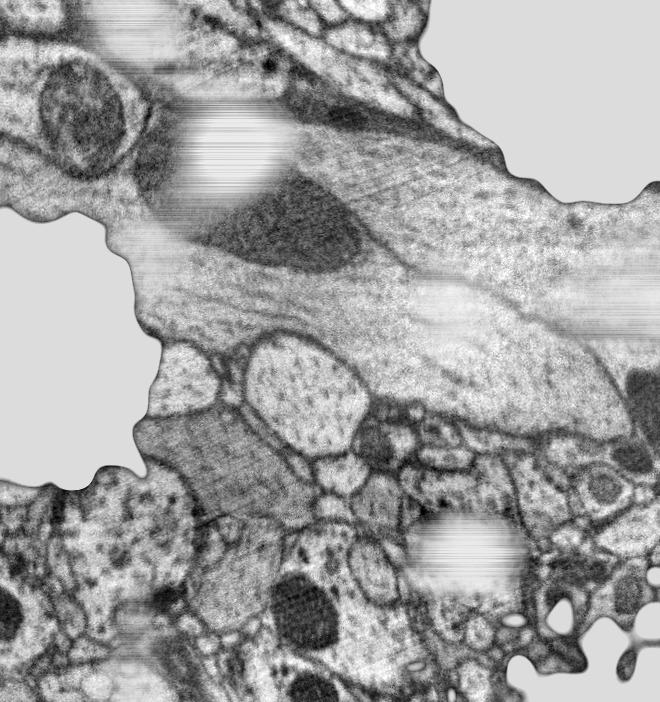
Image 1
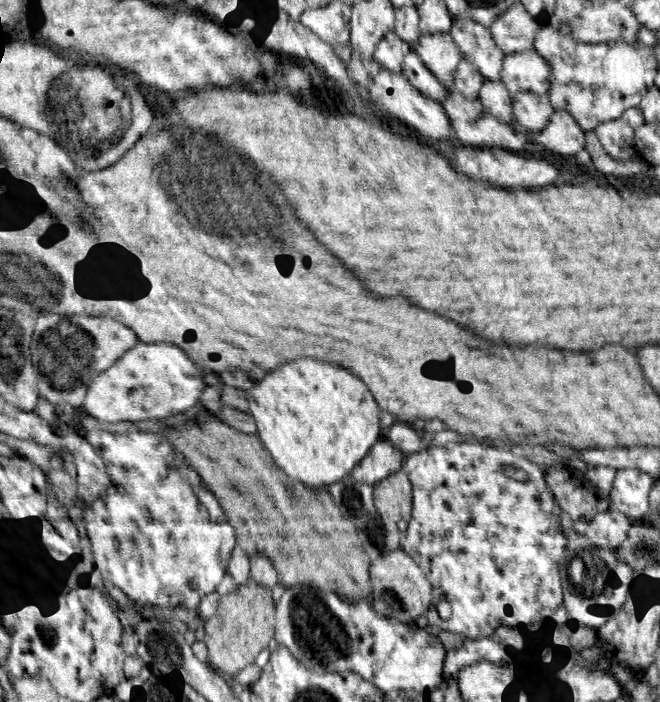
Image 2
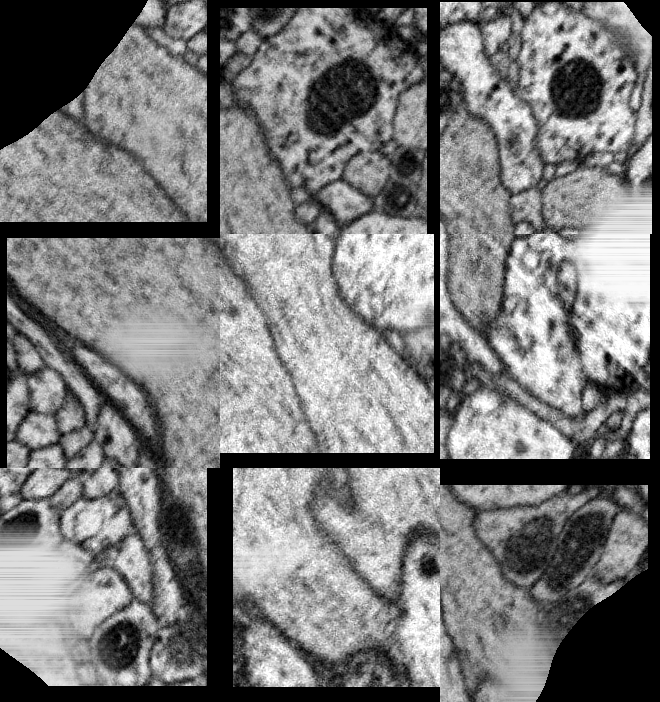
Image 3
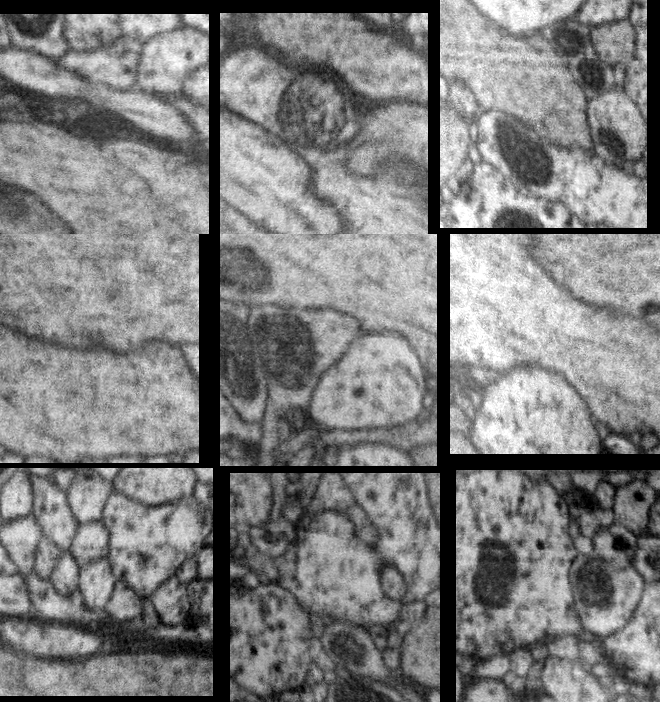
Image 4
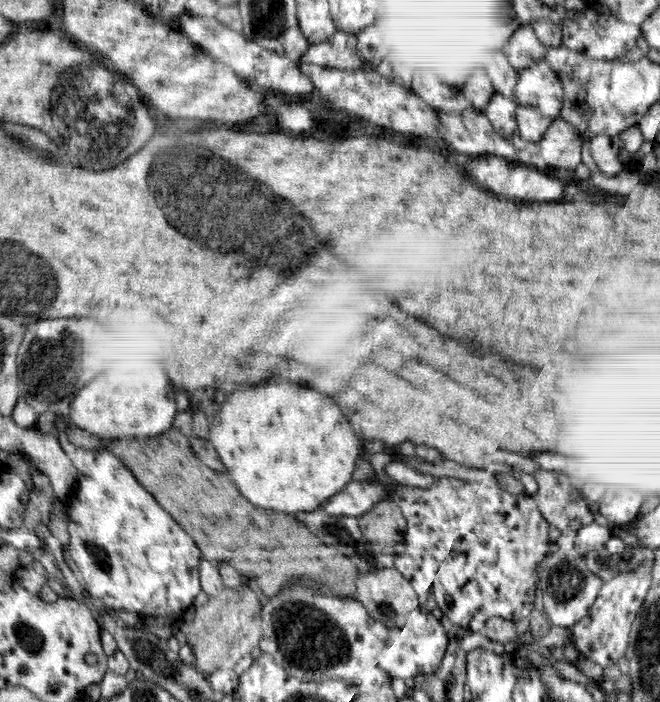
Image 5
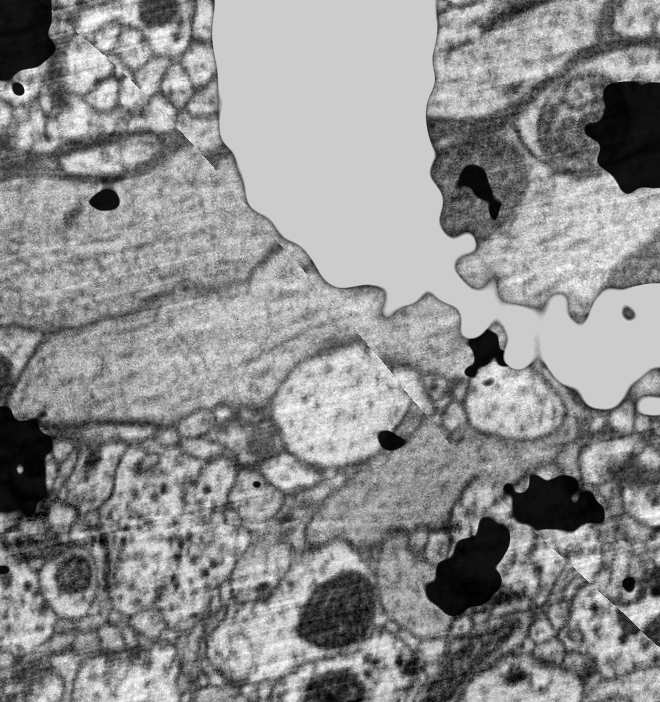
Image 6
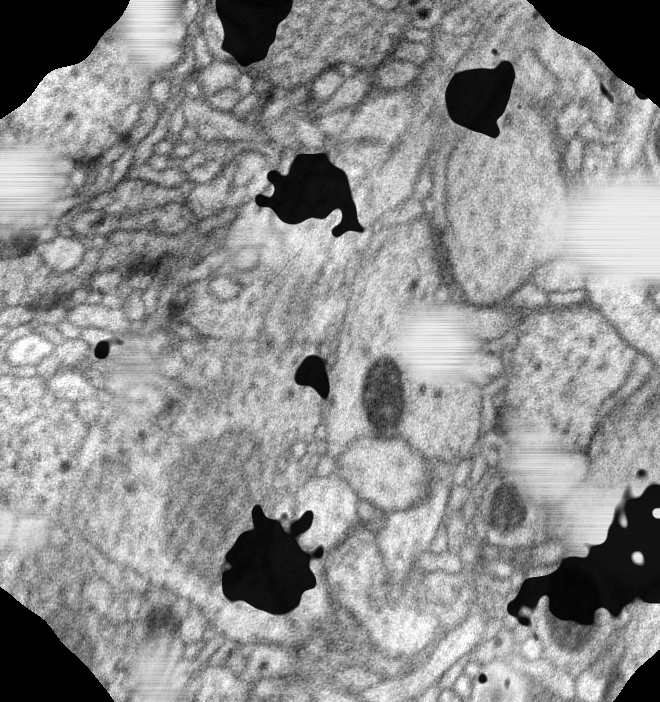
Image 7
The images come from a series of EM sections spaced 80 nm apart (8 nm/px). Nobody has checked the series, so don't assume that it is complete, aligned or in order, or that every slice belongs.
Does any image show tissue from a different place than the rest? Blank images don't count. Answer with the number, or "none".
7

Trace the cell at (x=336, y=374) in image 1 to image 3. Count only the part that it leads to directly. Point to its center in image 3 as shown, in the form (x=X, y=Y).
(x=393, y=255)

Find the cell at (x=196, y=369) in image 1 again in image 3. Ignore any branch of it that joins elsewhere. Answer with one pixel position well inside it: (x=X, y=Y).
(x=496, y=442)

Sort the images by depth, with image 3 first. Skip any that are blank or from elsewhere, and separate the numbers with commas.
3, 4, 2, 5, 6, 1

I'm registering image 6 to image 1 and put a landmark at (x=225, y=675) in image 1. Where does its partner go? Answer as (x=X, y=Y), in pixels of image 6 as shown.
(x=422, y=676)

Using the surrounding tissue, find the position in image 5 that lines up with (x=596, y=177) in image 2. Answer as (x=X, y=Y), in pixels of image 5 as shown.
(x=587, y=195)

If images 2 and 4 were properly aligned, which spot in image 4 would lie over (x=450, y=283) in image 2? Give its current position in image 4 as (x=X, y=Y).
(x=654, y=277)

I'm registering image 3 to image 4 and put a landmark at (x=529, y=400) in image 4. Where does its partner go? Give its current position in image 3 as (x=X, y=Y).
(x=379, y=301)

